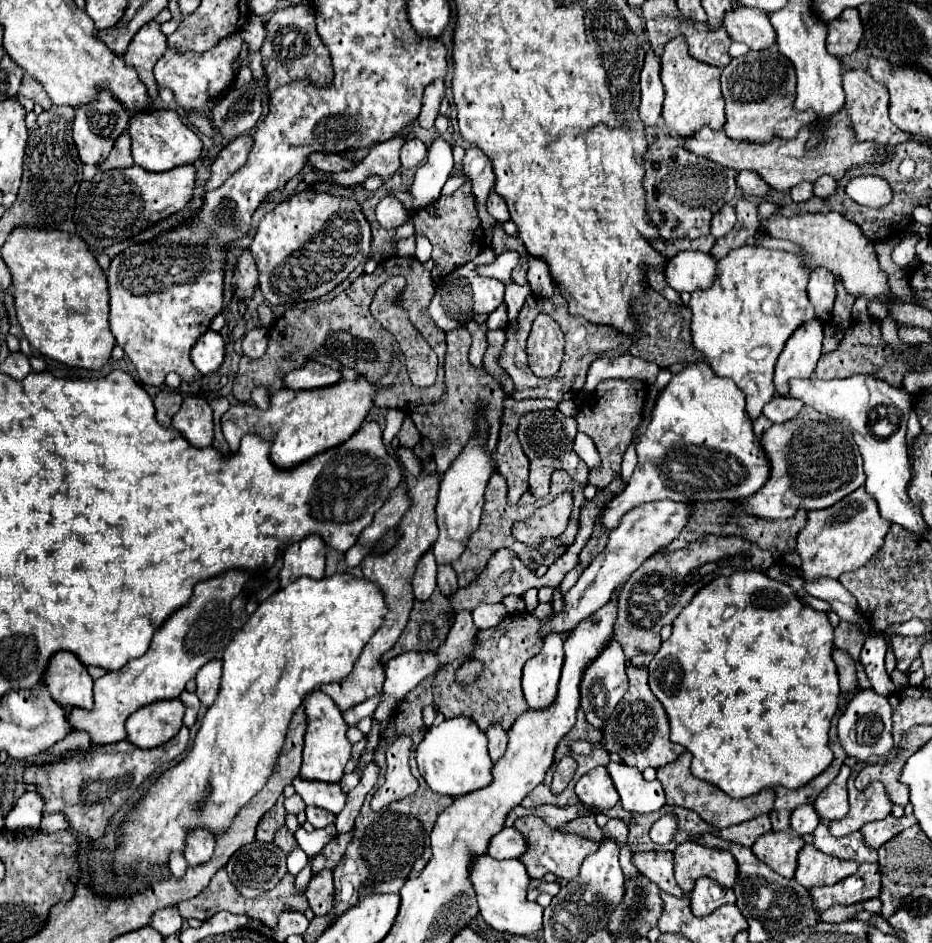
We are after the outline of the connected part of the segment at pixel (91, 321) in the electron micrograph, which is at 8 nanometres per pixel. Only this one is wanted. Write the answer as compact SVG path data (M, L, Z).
M17 227L3 245L3 259L13 275L13 295L17 321L23 327L31 347L49 359L65 363L69 367L101 369L111 357L115 337L109 331L109 291L107 277L99 267L95 255L87 249L85 241L75 233Z

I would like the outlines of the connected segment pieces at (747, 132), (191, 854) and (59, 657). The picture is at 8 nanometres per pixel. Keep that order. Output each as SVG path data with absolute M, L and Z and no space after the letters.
M775 47L767 49L767 51L749 51L743 57L731 59L731 63L721 73L721 91L725 97L725 115L727 115L727 123L723 129L729 137L739 139L739 141L765 143L775 135L785 137L785 139L795 137L801 127L813 123L817 117L817 113L813 113L813 111L797 111L793 107L793 101L795 101L795 69L793 69L793 63L785 55L781 55Z
M197 827L197 829L189 831L183 855L185 855L187 863L191 867L195 867L195 865L209 861L209 857L213 855L213 847L215 847L215 837L207 829Z
M57 651L51 655L41 683L47 687L51 699L65 709L93 707L93 679L85 665L81 665L81 661L69 651Z

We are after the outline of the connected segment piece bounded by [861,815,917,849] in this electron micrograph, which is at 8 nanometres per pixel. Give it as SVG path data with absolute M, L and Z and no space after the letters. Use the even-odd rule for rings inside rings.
M893 815L881 819L881 821L873 821L873 823L867 823L861 827L861 833L863 833L863 839L865 839L865 845L873 847L873 849L879 849L883 843L887 843L891 837L895 837L897 833L901 833L903 829L915 825L915 817L901 817L901 819L895 819Z

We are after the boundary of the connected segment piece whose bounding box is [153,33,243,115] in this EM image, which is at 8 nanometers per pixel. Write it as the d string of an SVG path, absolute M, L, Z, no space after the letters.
M233 33L207 53L195 53L195 51L175 53L175 51L167 49L165 55L157 61L157 65L153 69L155 81L157 81L157 85L171 89L175 93L177 105L183 107L185 111L201 111L201 113L209 115L207 101L217 99L233 81L231 63L239 55L241 45L243 45L243 41L241 41L239 33Z

